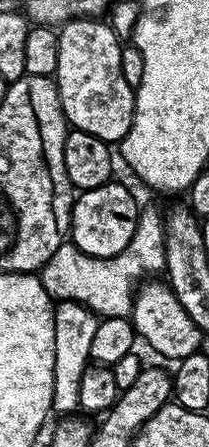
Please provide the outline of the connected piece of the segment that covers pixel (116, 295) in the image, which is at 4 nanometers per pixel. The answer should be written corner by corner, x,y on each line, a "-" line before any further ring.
144,206
139,212
132,239
123,251
111,257
85,255
70,241
64,242
40,270
39,278
46,293
56,302
75,301
84,305
100,318
128,318
138,283
160,274
166,268
164,224
162,212

